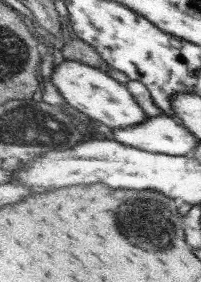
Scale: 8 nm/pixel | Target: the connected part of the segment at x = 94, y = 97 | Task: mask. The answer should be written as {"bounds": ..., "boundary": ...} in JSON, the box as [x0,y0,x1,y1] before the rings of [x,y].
{"bounds":[51,60,149,130],"boundary":[[[75,60],[63,61],[52,72],[51,82],[73,109],[87,115],[92,120],[103,123],[111,130],[141,125],[149,119],[143,112],[143,108],[137,104],[137,100],[131,96],[125,84],[117,82],[109,74],[93,66],[87,66]]]}

